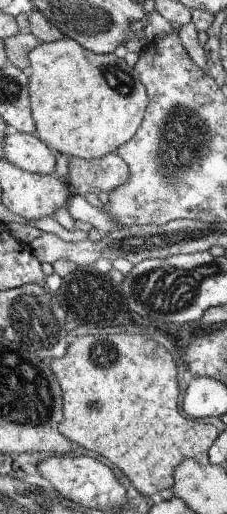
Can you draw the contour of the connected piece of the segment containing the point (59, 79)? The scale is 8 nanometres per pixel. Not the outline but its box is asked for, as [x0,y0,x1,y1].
[29,36,148,160]

